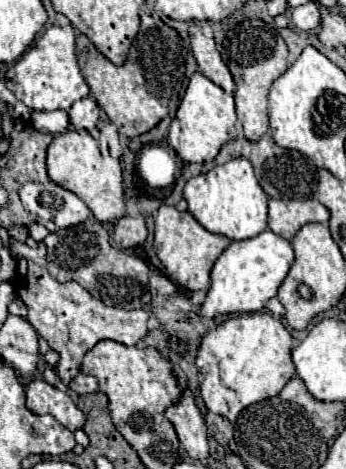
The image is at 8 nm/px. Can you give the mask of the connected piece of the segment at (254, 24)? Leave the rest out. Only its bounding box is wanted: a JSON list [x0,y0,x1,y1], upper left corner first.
[222,20,288,142]

